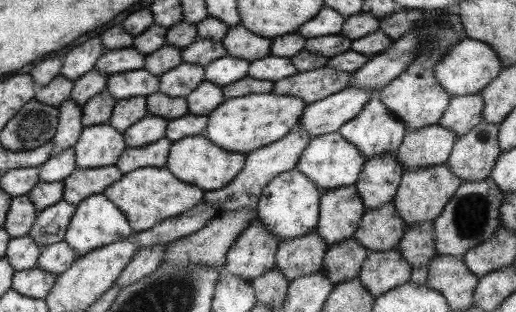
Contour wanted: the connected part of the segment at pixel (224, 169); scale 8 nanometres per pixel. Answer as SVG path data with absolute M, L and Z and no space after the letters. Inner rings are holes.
M202 133L185 136L171 143L164 168L181 183L192 185L199 191L217 191L224 188L243 169L246 155L243 152L227 152L213 142L209 142Z

